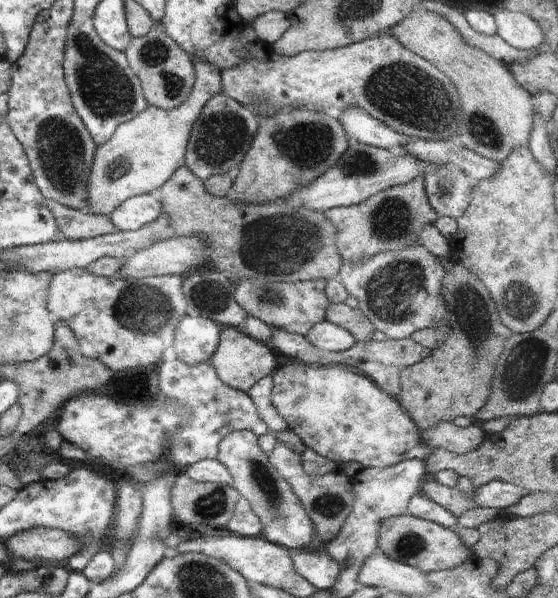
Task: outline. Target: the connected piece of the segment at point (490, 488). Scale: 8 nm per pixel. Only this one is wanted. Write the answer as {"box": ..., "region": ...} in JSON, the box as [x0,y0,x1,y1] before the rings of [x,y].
{"box":[473,481,528,514],"region":[[[491,481],[483,485],[483,488],[477,489],[473,497],[478,506],[493,507],[501,510],[502,514],[504,508],[517,504],[528,493],[516,484]]]}

